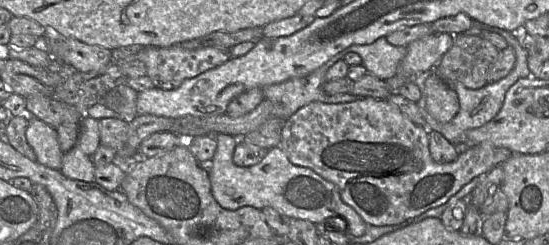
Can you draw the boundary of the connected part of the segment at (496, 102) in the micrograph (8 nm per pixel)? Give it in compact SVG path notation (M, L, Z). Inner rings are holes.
M496 27L487 28L489 30L493 30L501 33L501 36L506 40L508 46L511 46L514 49L516 62L511 70L511 72L504 77L503 79L487 84L479 89L469 89L460 83L448 83L453 90L457 93L460 103L460 109L456 116L450 120L449 122L439 122L434 119L426 108L426 90L425 90L425 82L432 75L432 73L436 73L435 69L431 71L422 72L415 77L413 77L413 82L419 87L421 92L420 100L417 102L418 108L420 110L421 115L429 124L430 128L441 133L448 141L450 141L455 147L464 147L466 142L466 131L469 129L479 128L484 124L491 121L501 110L506 92L508 89L519 79L526 78L531 76L531 72L528 68L528 52L522 48L518 41L518 33L519 32L510 32L503 29L499 29Z

